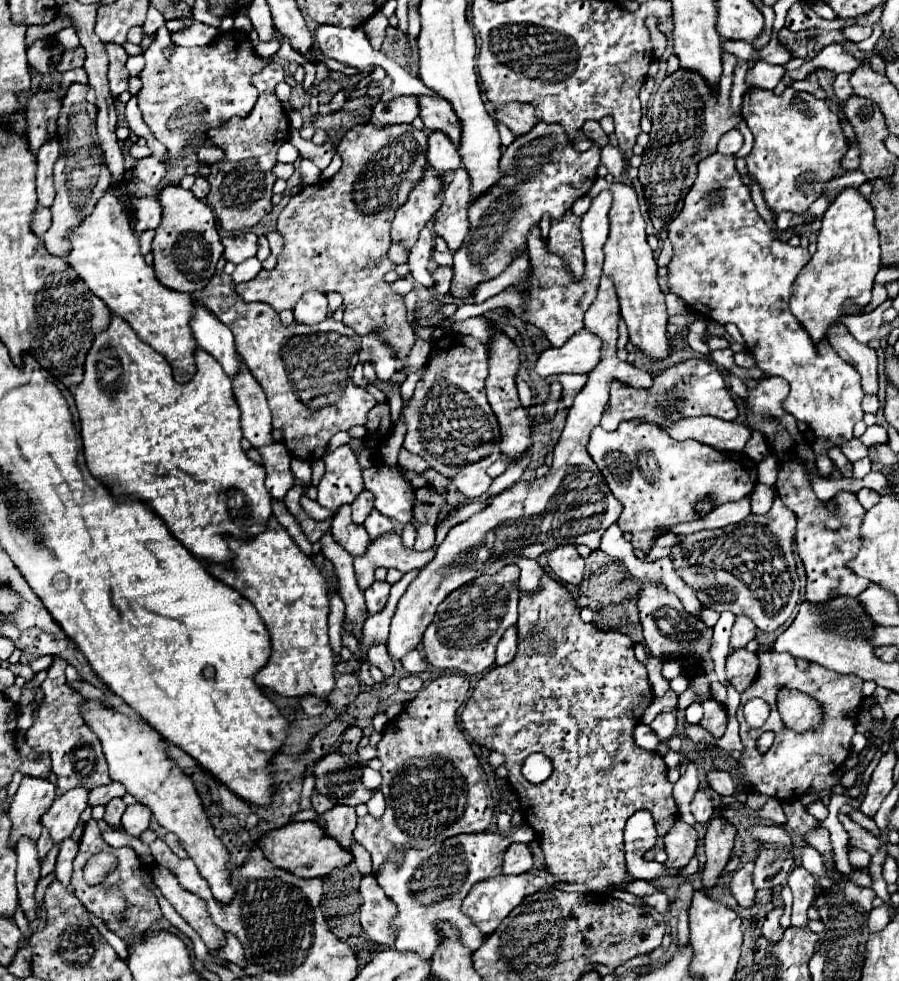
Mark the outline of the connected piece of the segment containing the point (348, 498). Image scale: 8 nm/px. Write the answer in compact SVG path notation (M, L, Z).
M350 445L326 453L324 459L326 473L318 485L318 503L336 513L342 505L350 505L362 493L362 469Z

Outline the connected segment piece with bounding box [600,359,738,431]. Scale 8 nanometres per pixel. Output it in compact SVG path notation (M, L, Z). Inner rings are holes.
M688 359L660 371L654 377L652 389L634 389L626 387L620 381L612 381L608 411L602 415L600 425L606 431L614 431L626 419L646 419L648 423L662 427L662 419L666 419L666 415L670 415L670 419L678 419L678 415L712 415L724 421L734 421L738 415L738 407L716 363L710 363L708 359Z

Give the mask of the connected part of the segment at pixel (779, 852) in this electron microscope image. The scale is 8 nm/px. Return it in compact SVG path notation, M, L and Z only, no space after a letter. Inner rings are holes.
M766 847L762 849L756 859L754 867L754 887L756 889L774 889L786 881L792 865L794 855L788 847Z

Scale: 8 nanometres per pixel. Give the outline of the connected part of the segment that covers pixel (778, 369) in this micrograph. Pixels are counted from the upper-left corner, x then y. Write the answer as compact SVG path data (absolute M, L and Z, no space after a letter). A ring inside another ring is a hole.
M720 153L702 159L702 163L698 165L698 175L694 187L686 195L684 209L678 219L668 225L668 239L674 247L674 255L668 263L670 293L684 299L690 309L696 309L702 317L710 321L716 321L720 325L734 323L744 337L746 351L754 357L764 377L778 375L790 383L790 395L782 403L782 409L814 431L816 443L812 451L816 455L816 469L822 477L830 477L830 473L834 471L834 463L828 457L828 447L840 447L844 441L852 439L852 427L864 415L860 407L864 391L858 371L846 361L842 361L836 351L832 351L830 343L822 341L816 347L810 341L808 333L802 329L802 325L796 321L796 317L790 313L788 297L798 273L810 261L808 249L786 245L776 235L772 235L772 229L766 225L766 221L758 215L754 207L750 189L744 187L736 171L734 157L726 157Z

